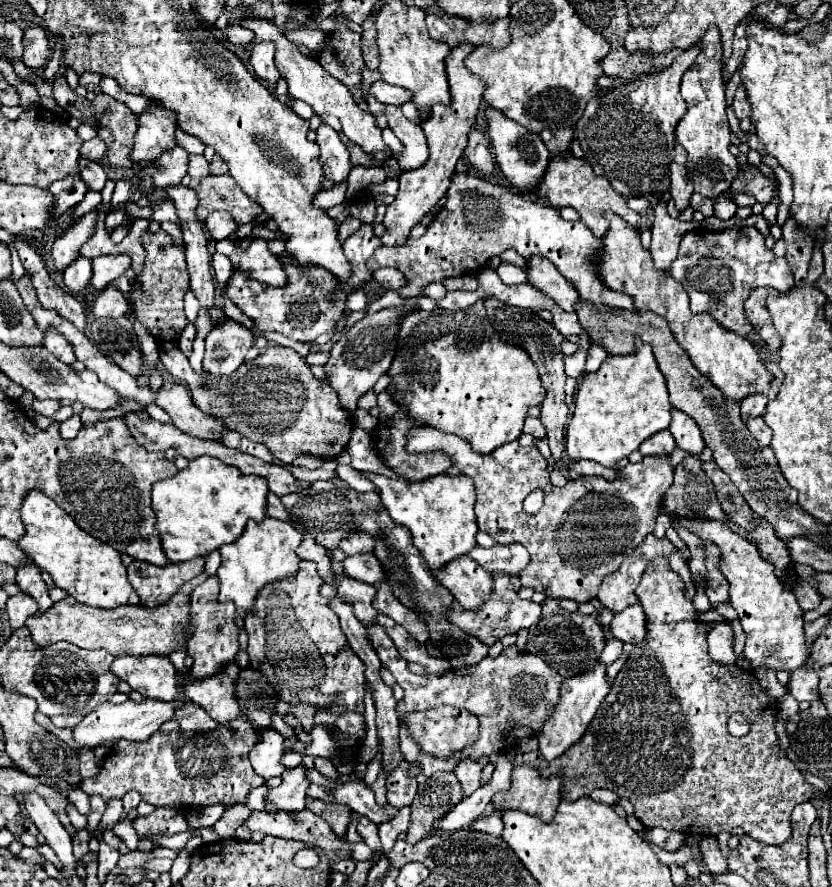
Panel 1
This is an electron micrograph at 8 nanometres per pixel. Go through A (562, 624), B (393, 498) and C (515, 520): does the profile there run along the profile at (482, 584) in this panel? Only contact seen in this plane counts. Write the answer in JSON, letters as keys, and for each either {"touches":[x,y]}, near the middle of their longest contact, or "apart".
{"A":"apart","B":{"touches":[450,561]},"C":"apart"}

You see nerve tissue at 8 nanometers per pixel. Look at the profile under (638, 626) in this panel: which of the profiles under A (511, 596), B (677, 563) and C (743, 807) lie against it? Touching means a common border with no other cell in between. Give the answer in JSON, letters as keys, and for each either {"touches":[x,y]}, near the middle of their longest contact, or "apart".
{"A":"apart","B":"apart","C":{"touches":[645,623]}}

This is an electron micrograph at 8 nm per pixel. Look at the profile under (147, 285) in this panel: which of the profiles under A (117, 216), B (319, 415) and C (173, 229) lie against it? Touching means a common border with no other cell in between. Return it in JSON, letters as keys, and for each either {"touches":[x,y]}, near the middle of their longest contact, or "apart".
{"A":"apart","B":{"touches":[167,341]},"C":{"touches":[171,236]}}

